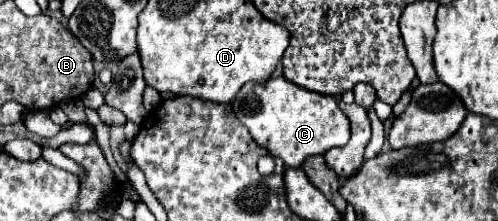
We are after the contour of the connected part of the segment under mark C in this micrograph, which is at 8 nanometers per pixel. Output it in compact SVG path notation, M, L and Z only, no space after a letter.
M271 77L265 83L245 83L231 105L239 121L251 131L253 139L287 167L299 167L307 157L323 155L349 141L349 119L339 109L335 97L307 91L285 77Z

